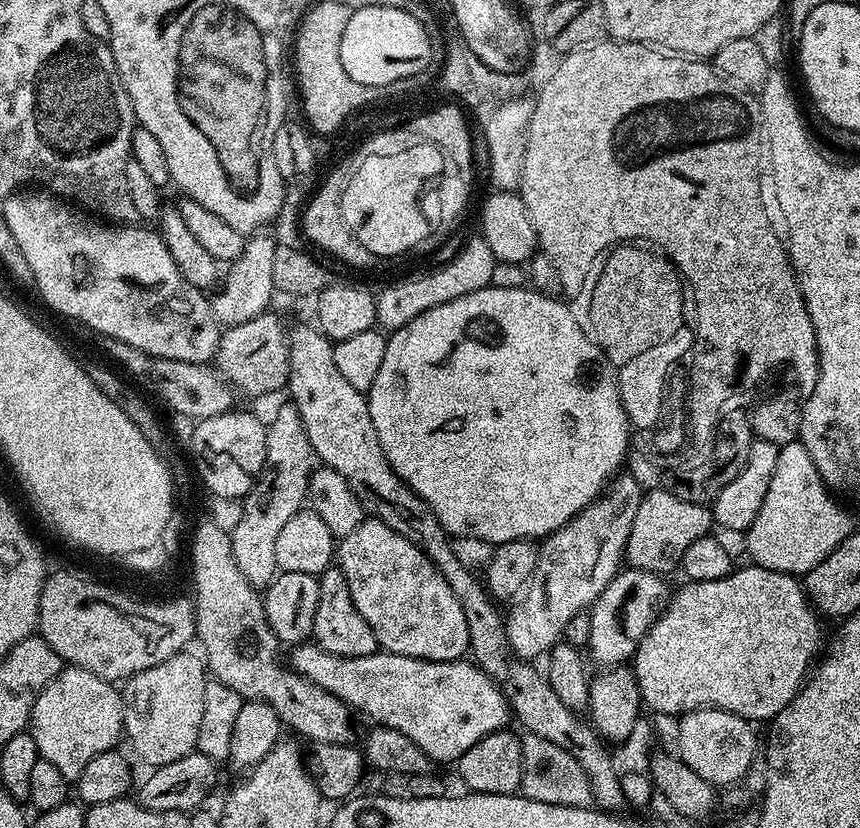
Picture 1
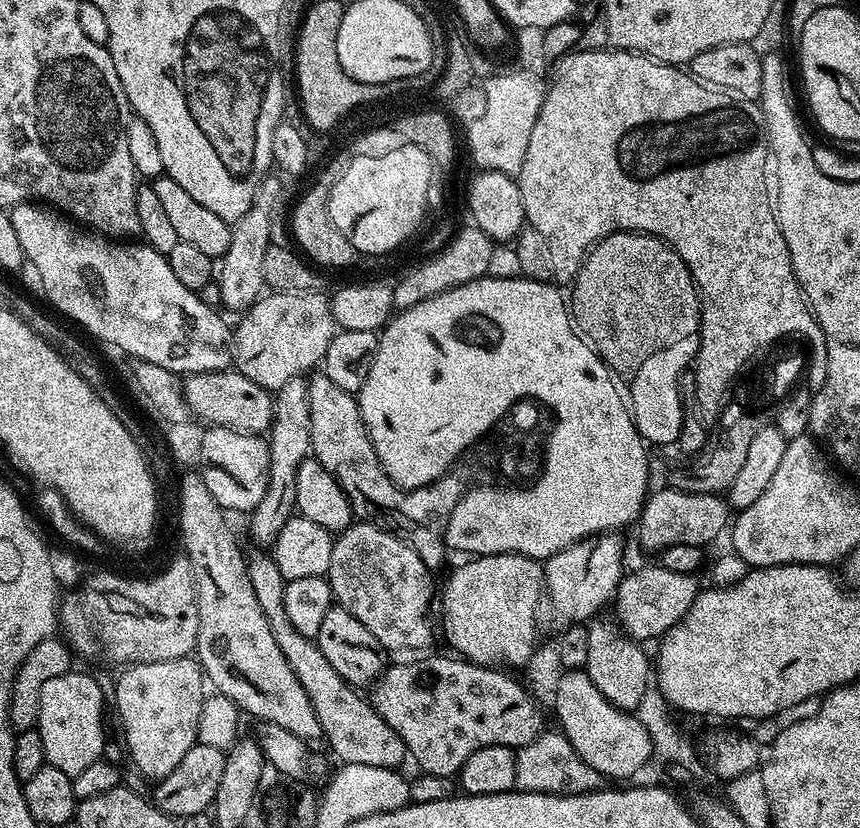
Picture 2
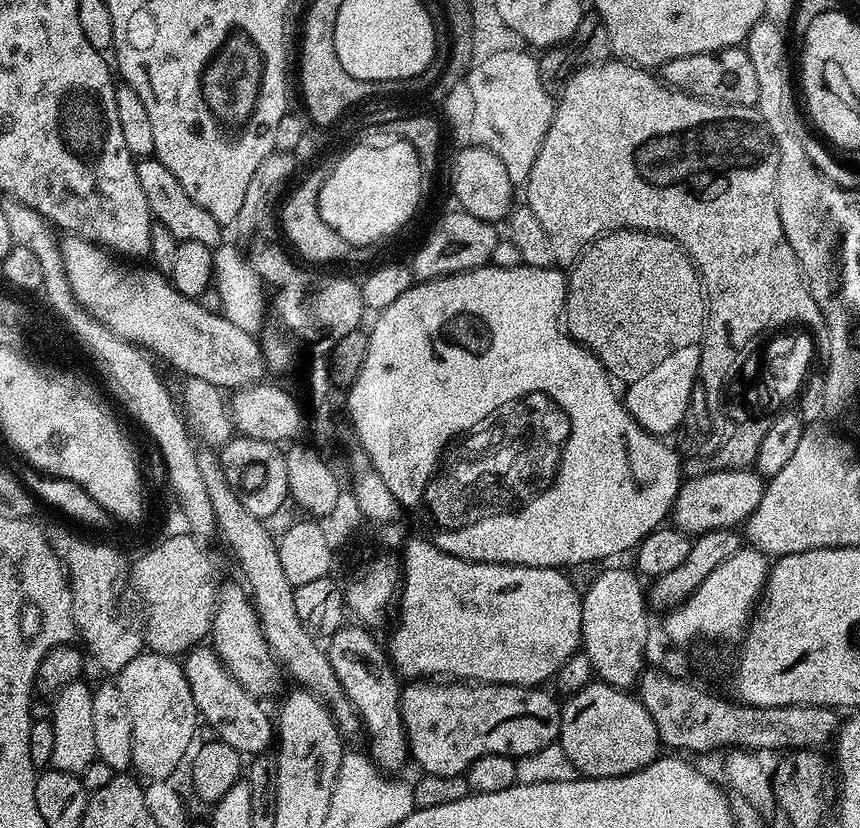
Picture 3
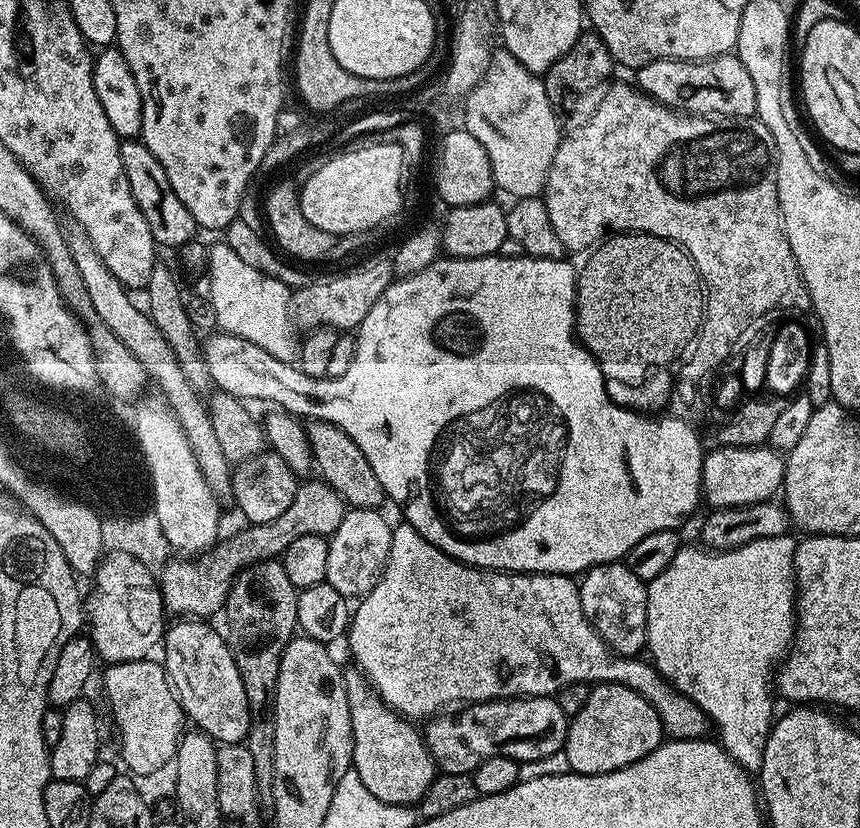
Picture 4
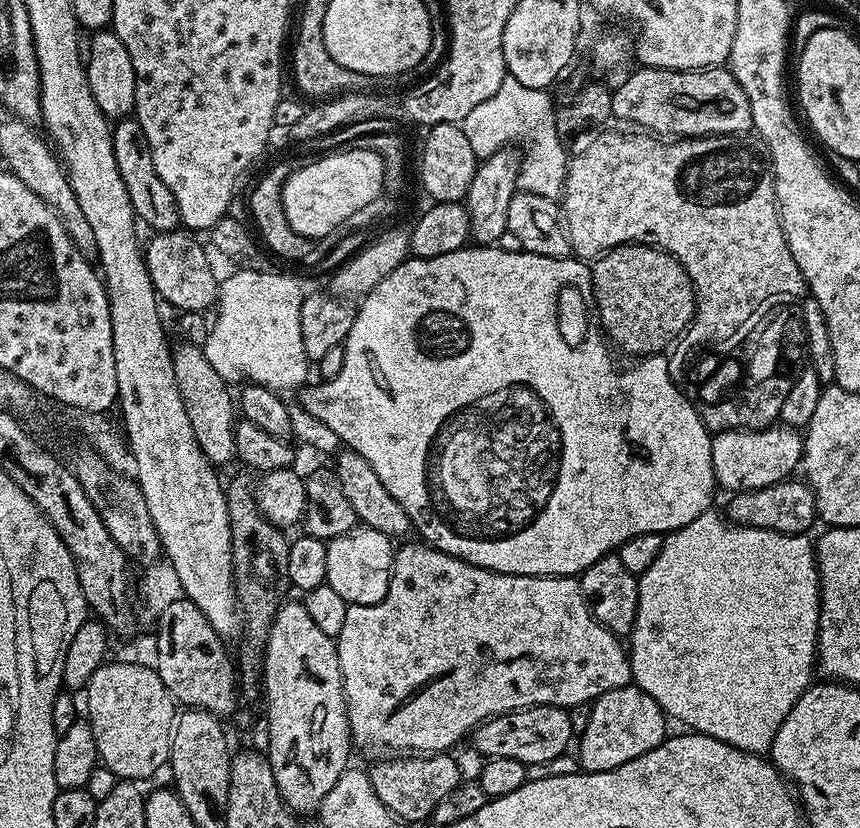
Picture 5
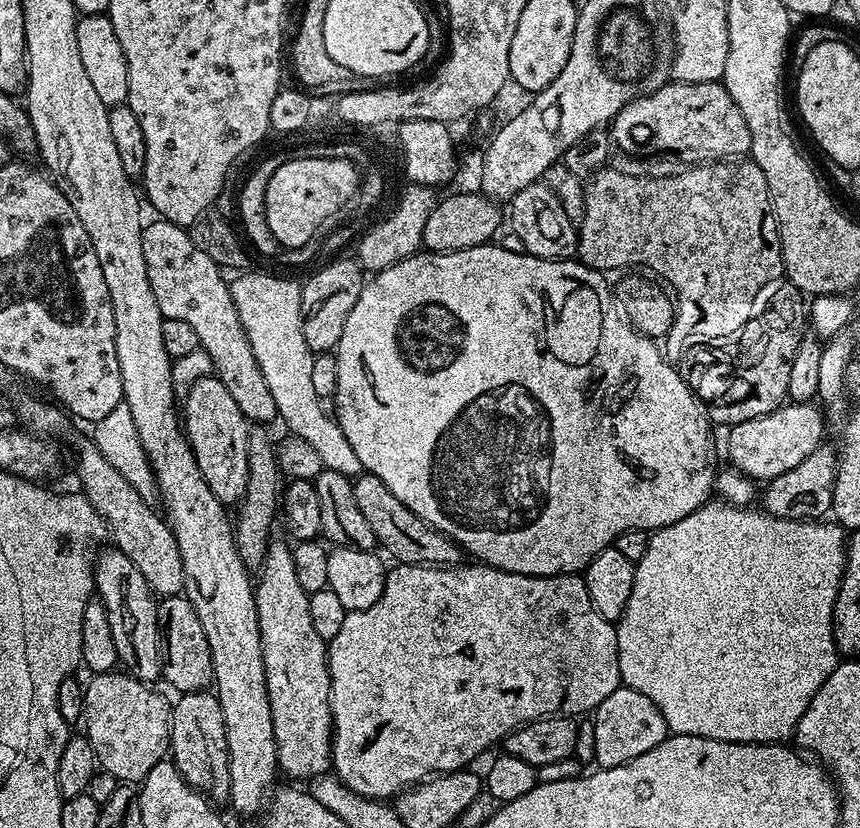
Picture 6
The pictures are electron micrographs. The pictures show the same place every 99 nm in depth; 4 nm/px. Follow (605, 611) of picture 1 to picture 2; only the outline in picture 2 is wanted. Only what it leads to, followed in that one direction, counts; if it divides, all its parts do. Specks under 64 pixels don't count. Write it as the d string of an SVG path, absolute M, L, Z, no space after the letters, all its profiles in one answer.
M659 566L636 568L633 572L631 569L620 580L614 597L614 605L616 604L614 619L619 624L620 630L625 632L630 639L637 642L645 642L644 640L652 639L655 641L657 638L663 637L665 632L669 632L688 613L690 606L696 601L697 594L702 591L702 584L699 584L696 579L697 577L693 574L674 574L670 570Z

